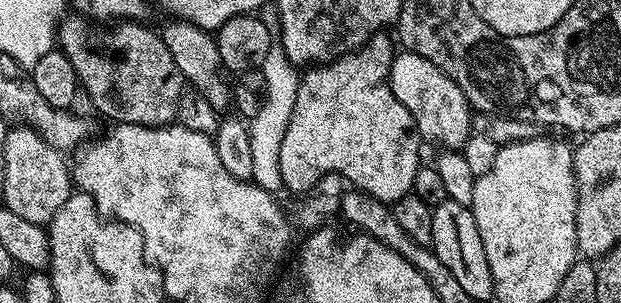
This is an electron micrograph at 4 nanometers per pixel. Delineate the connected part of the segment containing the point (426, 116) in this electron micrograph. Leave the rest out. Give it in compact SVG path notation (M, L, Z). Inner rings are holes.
M399 51L399 55L390 60L389 84L396 100L413 116L417 122L419 135L423 138L432 138L438 142L439 147L448 150L458 150L465 144L467 138L472 134L472 109L469 100L463 91L452 81L438 66L434 66L426 58L421 58L415 52Z

